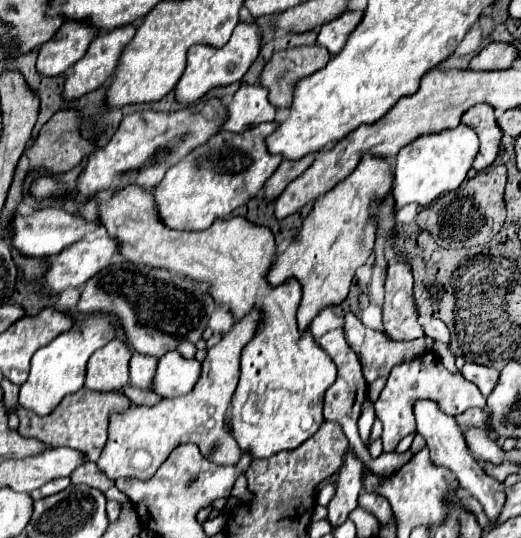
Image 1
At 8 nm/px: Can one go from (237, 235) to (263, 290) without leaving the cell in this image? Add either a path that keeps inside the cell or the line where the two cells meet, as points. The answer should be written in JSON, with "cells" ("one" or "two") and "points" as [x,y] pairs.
{"cells":"one","points":[[254,263]]}

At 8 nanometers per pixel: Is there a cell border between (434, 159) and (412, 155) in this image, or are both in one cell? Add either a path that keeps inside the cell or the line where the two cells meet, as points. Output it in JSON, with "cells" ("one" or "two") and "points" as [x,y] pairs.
{"cells":"one","points":[[423,156]]}

